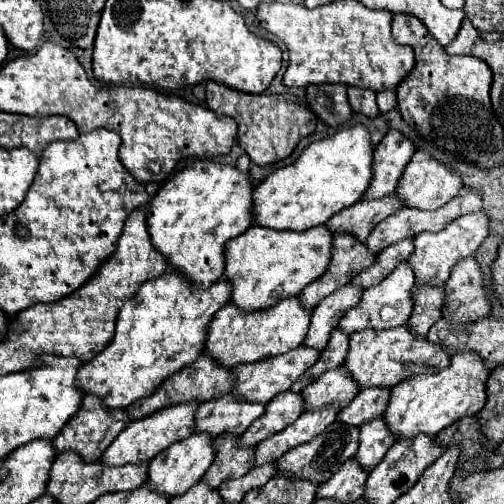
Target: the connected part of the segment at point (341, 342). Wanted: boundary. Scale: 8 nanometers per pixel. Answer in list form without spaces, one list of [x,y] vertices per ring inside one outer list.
[[[334,329],[330,333],[330,341],[326,349],[320,353],[320,359],[308,369],[310,379],[316,379],[330,369],[338,369],[344,363],[346,353],[348,353],[348,335],[340,333],[340,329]]]

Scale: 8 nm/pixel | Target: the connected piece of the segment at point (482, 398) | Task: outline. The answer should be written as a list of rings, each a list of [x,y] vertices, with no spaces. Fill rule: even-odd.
[[[456,353],[446,369],[432,375],[412,377],[402,381],[390,391],[384,421],[396,439],[414,439],[424,433],[428,437],[438,435],[462,417],[476,415],[486,403],[486,379],[488,371],[474,353]]]

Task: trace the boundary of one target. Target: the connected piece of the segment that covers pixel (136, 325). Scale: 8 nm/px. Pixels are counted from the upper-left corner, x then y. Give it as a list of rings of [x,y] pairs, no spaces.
[[[176,271],[148,281],[140,291],[122,305],[116,319],[116,335],[110,345],[92,361],[82,365],[76,385],[84,393],[98,395],[104,409],[126,409],[134,401],[148,397],[178,369],[188,367],[202,355],[208,323],[214,313],[230,301],[232,285],[224,279],[210,289],[196,289]]]

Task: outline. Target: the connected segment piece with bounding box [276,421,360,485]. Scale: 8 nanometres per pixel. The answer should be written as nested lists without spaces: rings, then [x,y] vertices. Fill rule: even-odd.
[[[332,423],[328,425],[328,429],[318,435],[316,439],[312,439],[310,443],[304,443],[304,445],[298,445],[294,447],[292,451],[284,453],[278,461],[276,461],[276,467],[278,467],[278,473],[280,475],[286,475],[288,477],[296,477],[296,479],[306,479],[306,481],[312,481],[316,485],[322,485],[324,481],[328,481],[328,477],[332,477],[332,473],[336,473],[344,461],[352,459],[352,455],[356,453],[358,449],[358,429],[352,427],[352,425],[344,425],[344,423]]]

